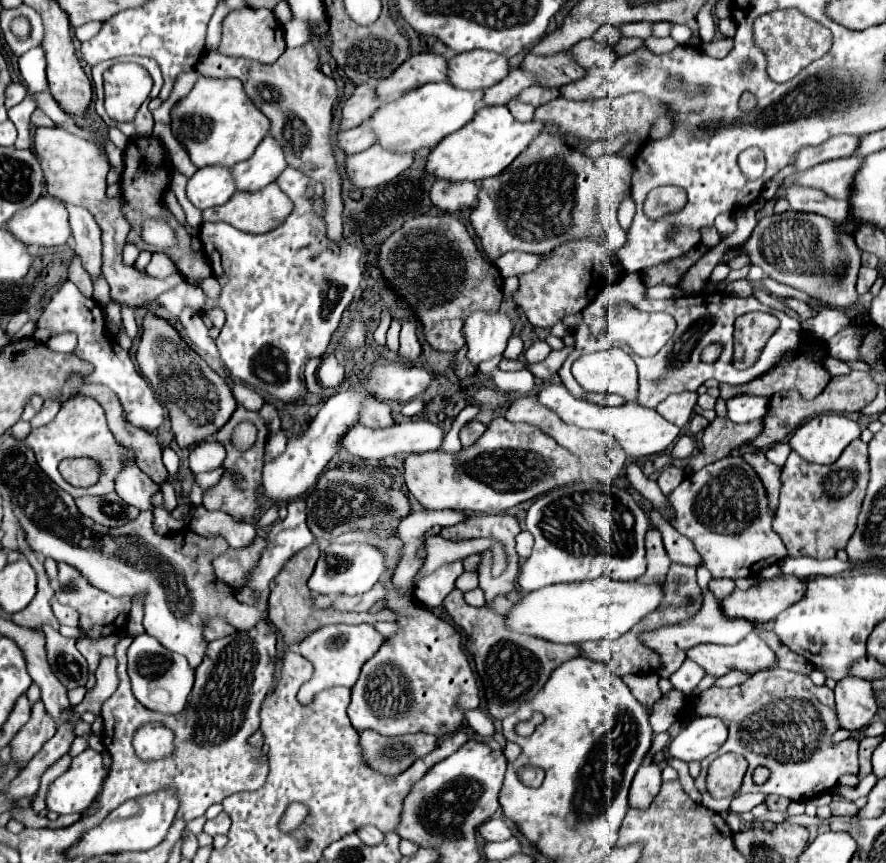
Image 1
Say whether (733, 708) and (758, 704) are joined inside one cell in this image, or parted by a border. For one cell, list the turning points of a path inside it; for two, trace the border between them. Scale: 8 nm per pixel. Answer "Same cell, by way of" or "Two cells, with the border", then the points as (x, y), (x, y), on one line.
Same cell, by way of (745, 708)

